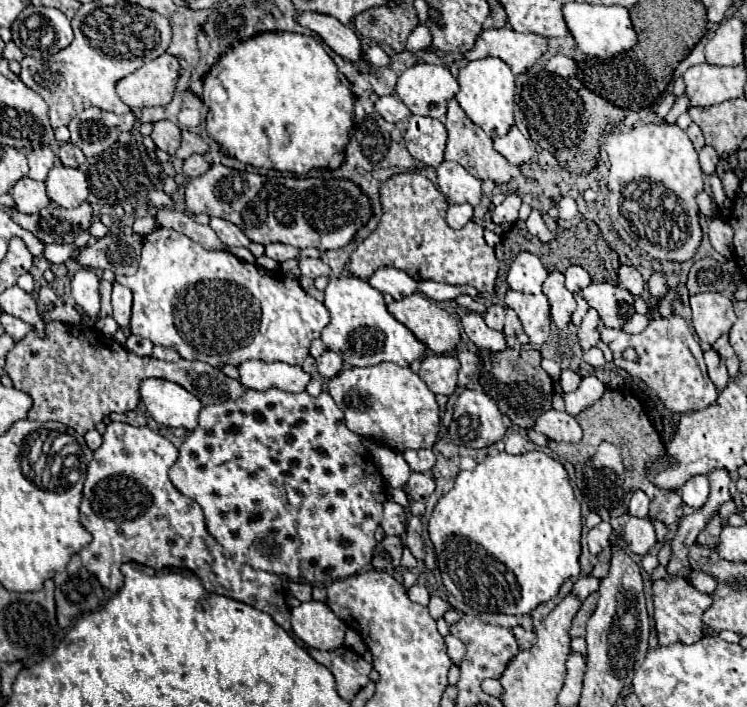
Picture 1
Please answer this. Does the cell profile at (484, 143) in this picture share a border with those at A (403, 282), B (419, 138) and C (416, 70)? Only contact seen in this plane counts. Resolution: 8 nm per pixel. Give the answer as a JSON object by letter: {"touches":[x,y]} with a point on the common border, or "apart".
{"A":"apart","B":{"touches":[446,139]},"C":{"touches":[446,108]}}

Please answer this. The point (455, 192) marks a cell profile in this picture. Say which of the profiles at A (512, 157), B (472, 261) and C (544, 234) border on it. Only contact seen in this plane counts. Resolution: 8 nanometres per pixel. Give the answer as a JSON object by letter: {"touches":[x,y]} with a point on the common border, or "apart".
{"A":"apart","B":{"touches":[442,194]},"C":"apart"}

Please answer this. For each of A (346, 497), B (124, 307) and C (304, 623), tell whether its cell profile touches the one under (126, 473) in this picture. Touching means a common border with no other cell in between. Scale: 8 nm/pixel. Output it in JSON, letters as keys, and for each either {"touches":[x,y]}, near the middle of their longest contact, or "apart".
{"A":{"touches":[207,529]},"B":"apart","C":{"touches":[290,620]}}

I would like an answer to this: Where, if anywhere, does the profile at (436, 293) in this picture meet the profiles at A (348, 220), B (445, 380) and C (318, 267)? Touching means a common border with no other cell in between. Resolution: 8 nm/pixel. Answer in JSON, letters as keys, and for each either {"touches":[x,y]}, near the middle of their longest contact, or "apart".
{"A":"apart","B":"apart","C":"apart"}

